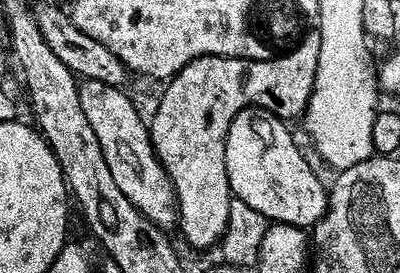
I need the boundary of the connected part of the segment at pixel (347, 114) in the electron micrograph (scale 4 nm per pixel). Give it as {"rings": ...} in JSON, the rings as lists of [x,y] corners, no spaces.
{"rings":[[[349,46],[346,50],[333,50],[330,54],[328,51],[327,58],[315,72],[315,84],[303,118],[318,156],[327,165],[334,166],[334,171],[340,172],[375,154],[373,109],[377,106],[379,83],[365,46]]]}

